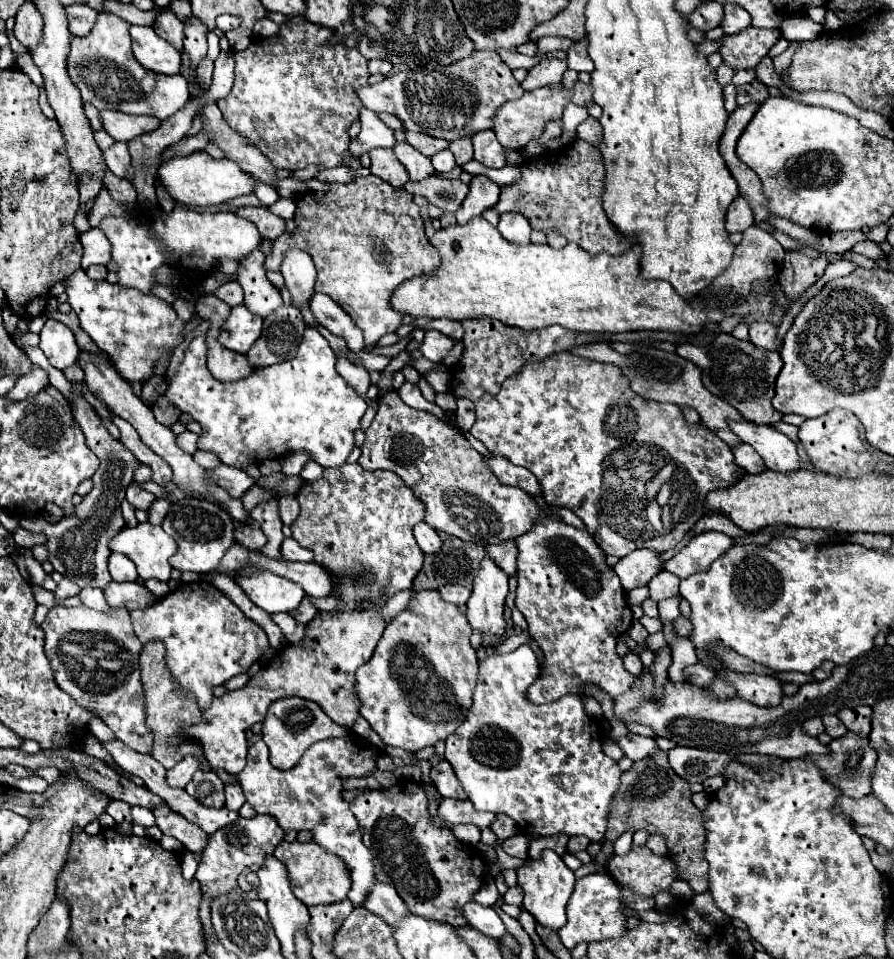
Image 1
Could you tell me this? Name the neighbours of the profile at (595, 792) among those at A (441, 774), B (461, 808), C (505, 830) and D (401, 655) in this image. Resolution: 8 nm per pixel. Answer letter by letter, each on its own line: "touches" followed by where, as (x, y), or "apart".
A: touches (455, 776)
B: touches (478, 808)
C: touches (510, 819)
D: touches (470, 704)

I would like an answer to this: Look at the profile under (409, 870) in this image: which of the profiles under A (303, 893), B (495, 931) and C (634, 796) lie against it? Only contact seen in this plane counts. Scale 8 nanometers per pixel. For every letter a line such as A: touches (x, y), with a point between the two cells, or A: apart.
A: apart
B: touches (462, 914)
C: apart

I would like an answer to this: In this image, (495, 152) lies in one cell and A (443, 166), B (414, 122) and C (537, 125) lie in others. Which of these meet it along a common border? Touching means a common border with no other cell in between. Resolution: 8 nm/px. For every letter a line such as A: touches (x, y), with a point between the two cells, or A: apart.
A: apart
B: touches (482, 130)
C: touches (498, 140)

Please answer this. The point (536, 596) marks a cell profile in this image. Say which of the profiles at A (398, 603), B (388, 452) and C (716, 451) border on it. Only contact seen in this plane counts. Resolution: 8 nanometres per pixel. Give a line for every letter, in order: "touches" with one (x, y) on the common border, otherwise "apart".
A: apart
B: touches (535, 523)
C: touches (596, 542)

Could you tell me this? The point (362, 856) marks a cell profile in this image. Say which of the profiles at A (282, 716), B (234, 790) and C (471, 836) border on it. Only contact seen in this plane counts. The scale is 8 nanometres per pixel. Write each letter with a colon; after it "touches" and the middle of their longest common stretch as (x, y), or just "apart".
A: touches (303, 751)
B: touches (241, 791)
C: apart

